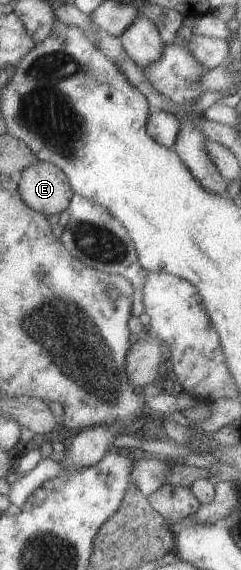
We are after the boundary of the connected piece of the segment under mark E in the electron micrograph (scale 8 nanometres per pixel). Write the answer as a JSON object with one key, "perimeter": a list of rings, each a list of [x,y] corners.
{"perimeter":[[[37,161],[17,179],[22,200],[46,216],[66,211],[75,193],[66,174],[49,162]]]}

